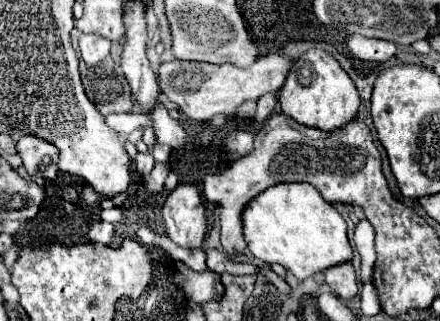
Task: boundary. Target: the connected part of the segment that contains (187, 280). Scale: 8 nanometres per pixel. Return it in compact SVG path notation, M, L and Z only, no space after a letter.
M177 261L177 271L173 275L173 283L183 289L185 297L195 303L207 303L219 299L223 295L223 285L219 275L213 271L193 271L185 263Z

